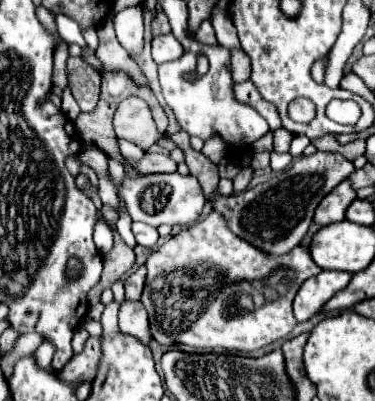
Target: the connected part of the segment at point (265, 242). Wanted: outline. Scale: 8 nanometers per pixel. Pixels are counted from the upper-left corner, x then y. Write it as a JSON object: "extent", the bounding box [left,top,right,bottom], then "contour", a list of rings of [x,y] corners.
{"extent":[216,152,354,256],"contour":[[[314,152],[312,156],[302,156],[288,170],[278,172],[272,180],[258,184],[242,194],[216,196],[216,210],[224,214],[228,228],[234,234],[268,254],[280,256],[302,242],[320,200],[354,170],[354,164],[342,158],[342,154]]]}

